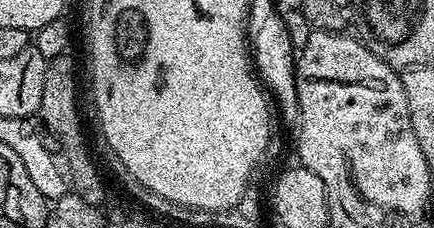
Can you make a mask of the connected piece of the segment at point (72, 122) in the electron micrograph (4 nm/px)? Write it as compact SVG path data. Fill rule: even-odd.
M72 55L56 56L45 65L43 78L43 98L39 117L49 127L49 132L61 143L61 152L65 155L65 164L69 167L69 176L73 179L72 191L83 202L101 206L105 200L105 184L89 157L89 148L81 141L81 120L77 117L77 72L73 69Z

